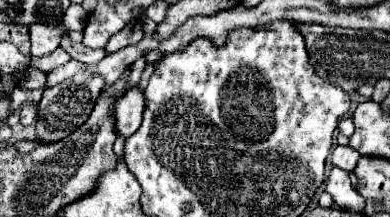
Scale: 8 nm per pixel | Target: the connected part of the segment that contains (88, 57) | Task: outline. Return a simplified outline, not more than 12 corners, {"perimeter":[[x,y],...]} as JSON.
{"perimeter":[[63,31],[61,47],[73,59],[99,63],[107,55],[105,49],[89,49],[83,43],[73,43]]}

